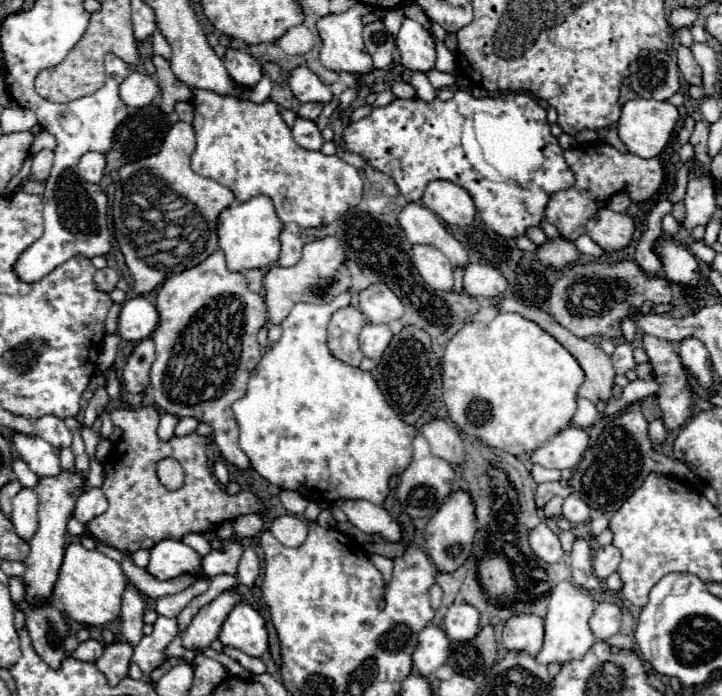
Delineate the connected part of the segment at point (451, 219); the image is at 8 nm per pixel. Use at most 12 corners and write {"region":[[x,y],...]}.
{"region":[[429,182],[421,202],[447,224],[469,226],[477,210],[469,192]]}

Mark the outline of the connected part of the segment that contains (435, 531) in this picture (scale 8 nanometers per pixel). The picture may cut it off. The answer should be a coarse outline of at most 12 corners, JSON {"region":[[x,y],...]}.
{"region":[[455,490],[425,528],[439,572],[455,572],[471,554],[475,504]]}

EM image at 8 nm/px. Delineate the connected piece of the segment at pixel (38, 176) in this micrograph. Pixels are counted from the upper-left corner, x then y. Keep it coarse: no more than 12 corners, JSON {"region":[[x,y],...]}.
{"region":[[53,150],[33,154],[31,178],[47,180],[53,164]]}

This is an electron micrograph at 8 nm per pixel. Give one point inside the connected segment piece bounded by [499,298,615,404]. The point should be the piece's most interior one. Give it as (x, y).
(598, 387)

